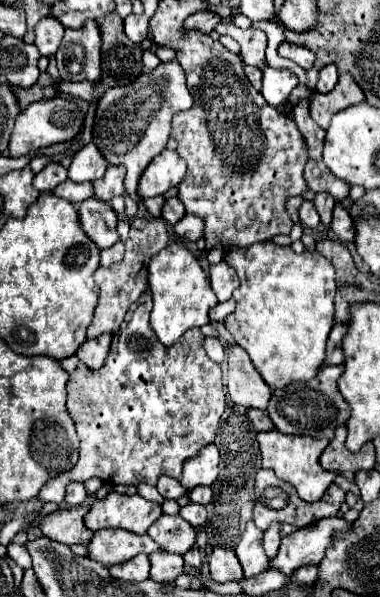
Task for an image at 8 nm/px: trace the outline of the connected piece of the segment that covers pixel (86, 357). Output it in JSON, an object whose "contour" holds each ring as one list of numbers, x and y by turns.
{"contour":[[99,336,97,340,85,340,79,350,77,356,87,364,87,368,91,370,99,370,105,364,105,358,109,354,109,346,111,346,111,336]]}

